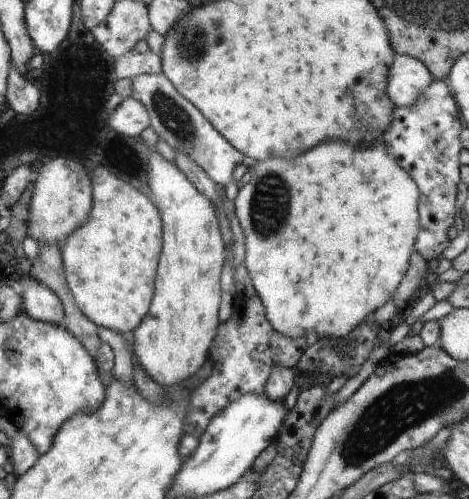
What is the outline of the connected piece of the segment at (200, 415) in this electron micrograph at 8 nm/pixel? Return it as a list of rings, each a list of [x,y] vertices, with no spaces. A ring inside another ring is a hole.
[[[237,294],[232,304],[232,315],[225,322],[218,322],[216,336],[210,342],[208,354],[213,364],[212,374],[202,382],[202,386],[193,390],[186,416],[184,416],[185,434],[199,438],[207,431],[214,414],[220,414],[226,408],[226,404],[238,400],[240,396],[248,392],[265,393],[264,386],[270,372],[276,366],[286,366],[286,368],[295,370],[300,354],[303,355],[304,350],[308,348],[306,342],[302,338],[302,346],[300,346],[300,338],[295,340],[275,332],[256,294],[252,297]]]

